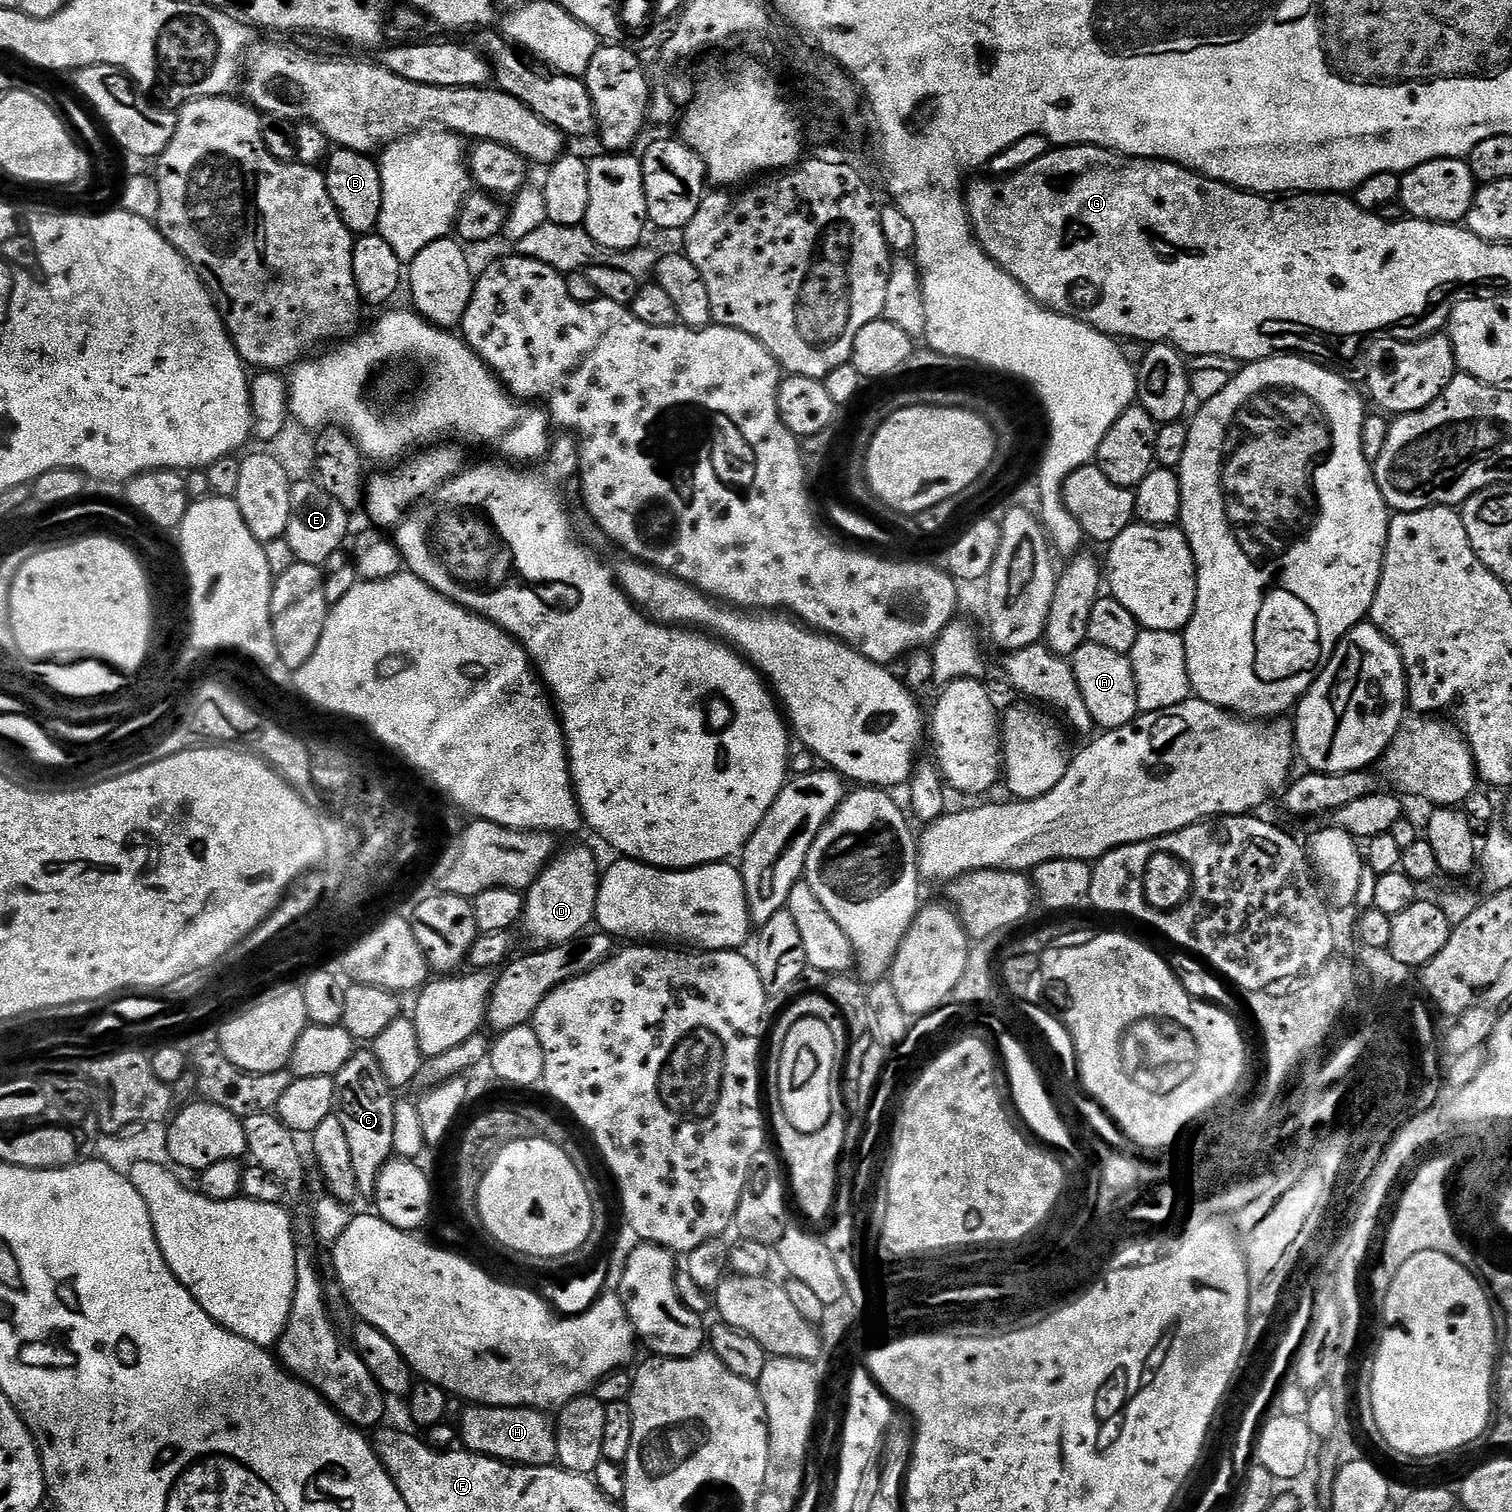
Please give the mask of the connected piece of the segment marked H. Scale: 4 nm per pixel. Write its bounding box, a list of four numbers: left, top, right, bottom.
[458,1406,556,1468]

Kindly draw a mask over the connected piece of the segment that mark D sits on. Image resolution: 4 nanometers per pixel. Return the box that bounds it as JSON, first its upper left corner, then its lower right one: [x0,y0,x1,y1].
[522,848,601,946]

